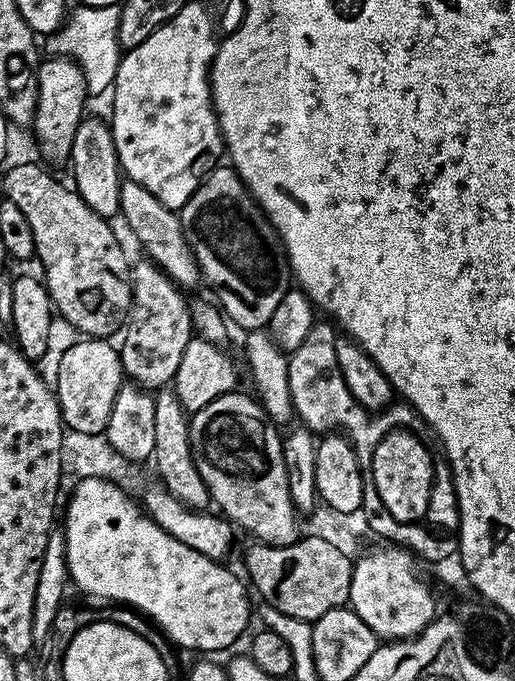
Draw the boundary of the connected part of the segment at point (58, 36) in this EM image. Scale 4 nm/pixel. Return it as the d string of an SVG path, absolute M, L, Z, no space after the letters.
M81 3L76 9L67 13L64 24L57 32L47 37L51 51L57 56L67 56L81 68L85 76L85 85L94 97L109 91L116 83L118 66L122 49L118 42L118 20L120 18L120 4L110 6L86 6Z

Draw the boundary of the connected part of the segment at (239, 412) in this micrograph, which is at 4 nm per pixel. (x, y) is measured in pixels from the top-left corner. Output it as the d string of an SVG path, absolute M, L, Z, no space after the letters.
M233 390L191 413L188 425L194 466L210 490L212 504L237 529L245 528L261 544L286 546L301 539L302 531L286 482L282 436L259 399L251 398Z

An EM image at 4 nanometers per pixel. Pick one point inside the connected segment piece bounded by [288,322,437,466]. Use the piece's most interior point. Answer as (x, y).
(319, 397)

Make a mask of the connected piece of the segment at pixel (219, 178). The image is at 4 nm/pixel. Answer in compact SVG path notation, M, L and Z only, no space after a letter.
M225 166L214 169L209 176L205 175L194 194L179 209L178 215L184 227L186 242L200 267L203 283L209 284L216 291L214 300L220 311L233 325L236 323L243 330L263 329L267 326L274 310L278 310L278 302L282 302L288 293L293 279L292 269L288 267L288 254L284 250L280 233L268 221L268 215L260 209L255 198L248 193L236 169Z

